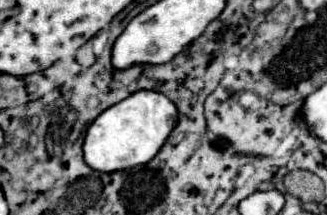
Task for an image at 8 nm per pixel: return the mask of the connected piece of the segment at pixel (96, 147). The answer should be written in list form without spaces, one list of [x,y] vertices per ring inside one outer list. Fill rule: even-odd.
[[[139,90],[95,118],[83,144],[85,162],[97,172],[117,172],[147,164],[161,150],[175,124],[177,108],[167,96],[151,90]]]

